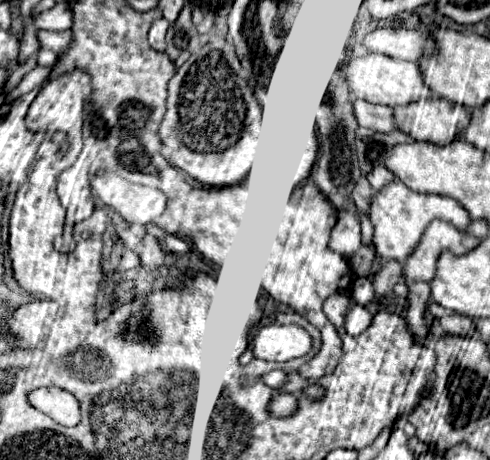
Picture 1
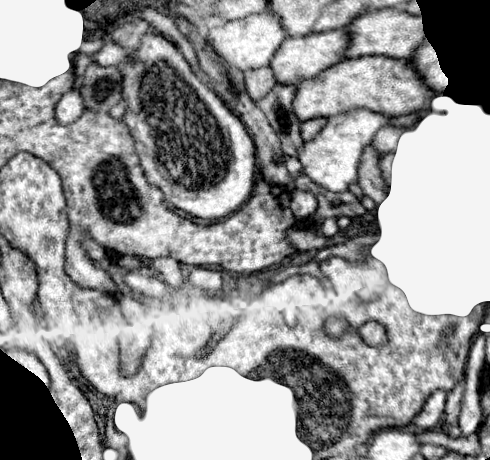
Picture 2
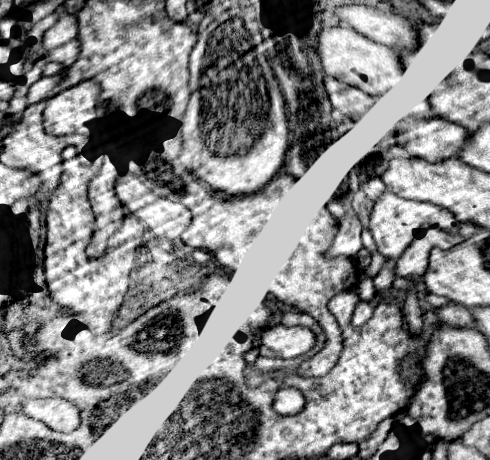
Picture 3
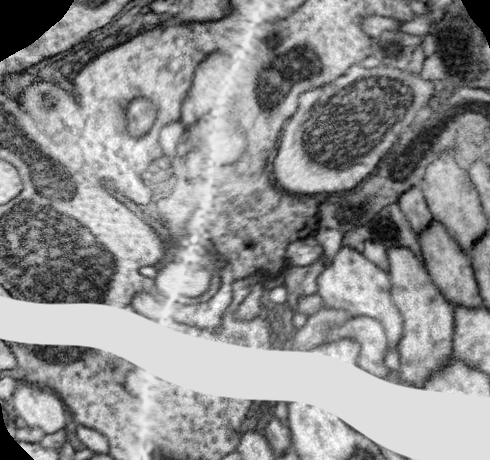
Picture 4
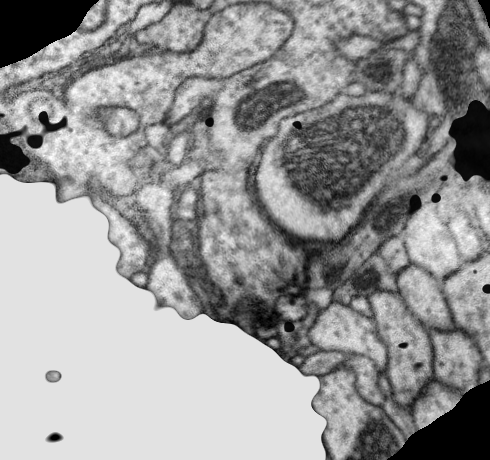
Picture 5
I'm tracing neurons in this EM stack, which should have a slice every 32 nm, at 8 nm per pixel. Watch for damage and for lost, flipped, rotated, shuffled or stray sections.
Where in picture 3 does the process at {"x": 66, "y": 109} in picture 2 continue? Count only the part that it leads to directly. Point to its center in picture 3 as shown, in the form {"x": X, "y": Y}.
{"x": 177, "y": 2}

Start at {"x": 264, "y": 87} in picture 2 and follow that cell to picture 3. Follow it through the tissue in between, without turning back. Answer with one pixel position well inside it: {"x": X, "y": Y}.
{"x": 354, "y": 103}

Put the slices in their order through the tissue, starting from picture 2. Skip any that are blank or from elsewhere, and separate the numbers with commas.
2, 5, 4, 1, 3

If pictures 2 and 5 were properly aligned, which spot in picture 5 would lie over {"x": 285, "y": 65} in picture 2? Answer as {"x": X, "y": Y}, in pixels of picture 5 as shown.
{"x": 411, "y": 275}

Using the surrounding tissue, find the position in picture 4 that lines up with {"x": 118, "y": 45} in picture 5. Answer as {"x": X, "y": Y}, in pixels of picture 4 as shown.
{"x": 130, "y": 19}

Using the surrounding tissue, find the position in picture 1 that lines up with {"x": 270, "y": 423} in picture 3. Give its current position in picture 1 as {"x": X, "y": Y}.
{"x": 260, "y": 428}

